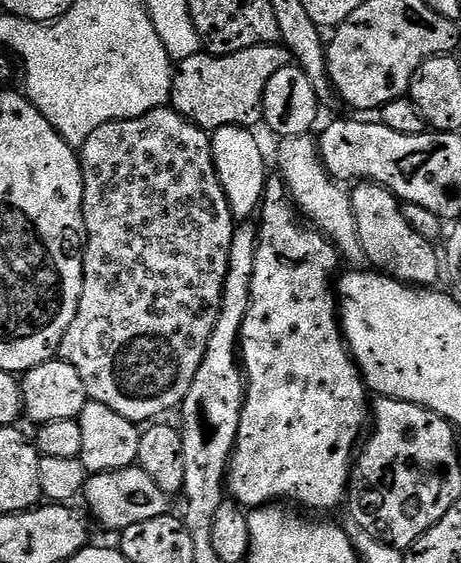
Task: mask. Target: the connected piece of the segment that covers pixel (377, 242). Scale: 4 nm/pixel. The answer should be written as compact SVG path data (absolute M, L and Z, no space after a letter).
M369 181L359 182L355 187L358 188L349 192L352 213L355 214L360 245L368 255L372 268L402 283L433 288L437 284L434 282L437 281L438 274L441 276L444 271L439 248L424 241L424 237L420 237L420 233L416 233L416 229L408 225L403 204L386 187Z

